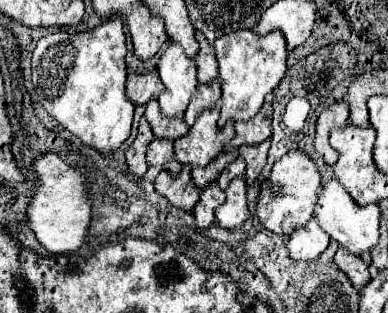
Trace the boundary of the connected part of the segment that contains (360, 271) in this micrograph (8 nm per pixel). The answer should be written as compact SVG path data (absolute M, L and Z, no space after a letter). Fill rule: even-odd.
M338 249L336 251L336 265L346 273L346 277L352 281L354 289L360 293L362 287L366 287L366 283L370 281L370 273L368 273L368 265L358 259L356 255L350 255L346 249Z

